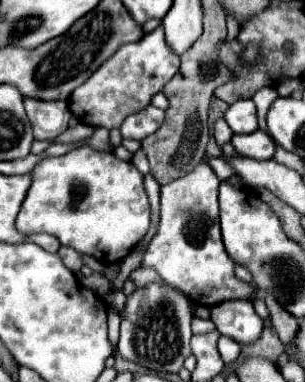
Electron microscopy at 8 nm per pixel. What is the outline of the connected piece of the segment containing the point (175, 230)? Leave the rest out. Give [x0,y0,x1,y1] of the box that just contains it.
[143,162,253,306]

